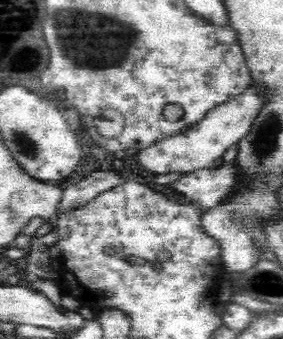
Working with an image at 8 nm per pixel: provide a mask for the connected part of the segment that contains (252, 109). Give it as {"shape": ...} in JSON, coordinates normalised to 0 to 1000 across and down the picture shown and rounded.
{"shape":[[[883,260],[837,292],[753,319],[721,336],[700,360],[664,366],[615,401],[587,401],[572,413],[551,413],[544,425],[502,437],[477,457],[491,490],[516,507],[537,507],[544,519],[580,513],[671,513],[693,504],[749,496],[763,472],[792,460],[806,437],[820,437],[852,407],[862,407],[883,383],[890,354],[905,348],[919,324],[919,286]]]}

